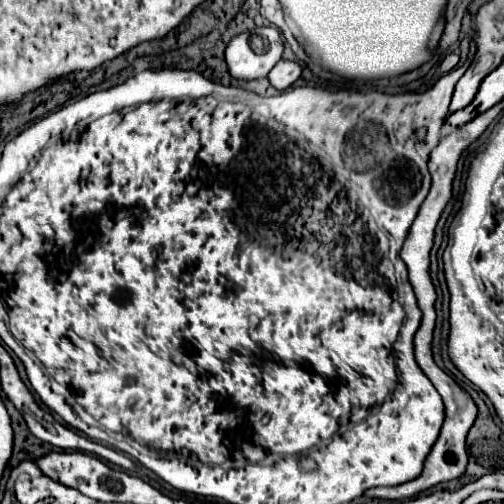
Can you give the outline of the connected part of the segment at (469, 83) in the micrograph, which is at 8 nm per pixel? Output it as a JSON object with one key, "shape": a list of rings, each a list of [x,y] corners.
{"shape":[[[468,68],[468,70],[464,72],[464,76],[458,80],[456,90],[454,90],[454,96],[452,96],[452,104],[450,104],[450,110],[452,110],[452,112],[458,112],[458,110],[466,108],[466,106],[474,100],[476,92],[478,92],[478,88],[480,88],[480,82],[484,80],[486,74],[488,74],[488,72],[476,74],[474,68]]]}

